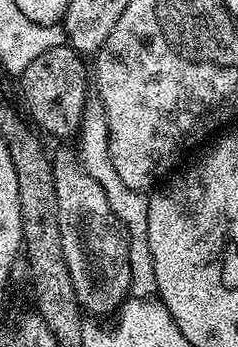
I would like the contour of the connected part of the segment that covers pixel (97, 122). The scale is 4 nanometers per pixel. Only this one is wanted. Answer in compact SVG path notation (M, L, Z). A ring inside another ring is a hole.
M88 95L83 105L83 126L77 133L79 148L77 155L87 172L105 190L109 206L119 223L123 225L129 242L129 262L131 263L131 291L135 298L151 298L157 293L157 274L153 274L153 254L149 250L149 222L147 221L148 197L142 192L133 190L121 182L117 170L113 167L113 158L109 154L109 130L105 118L105 106L98 95Z

